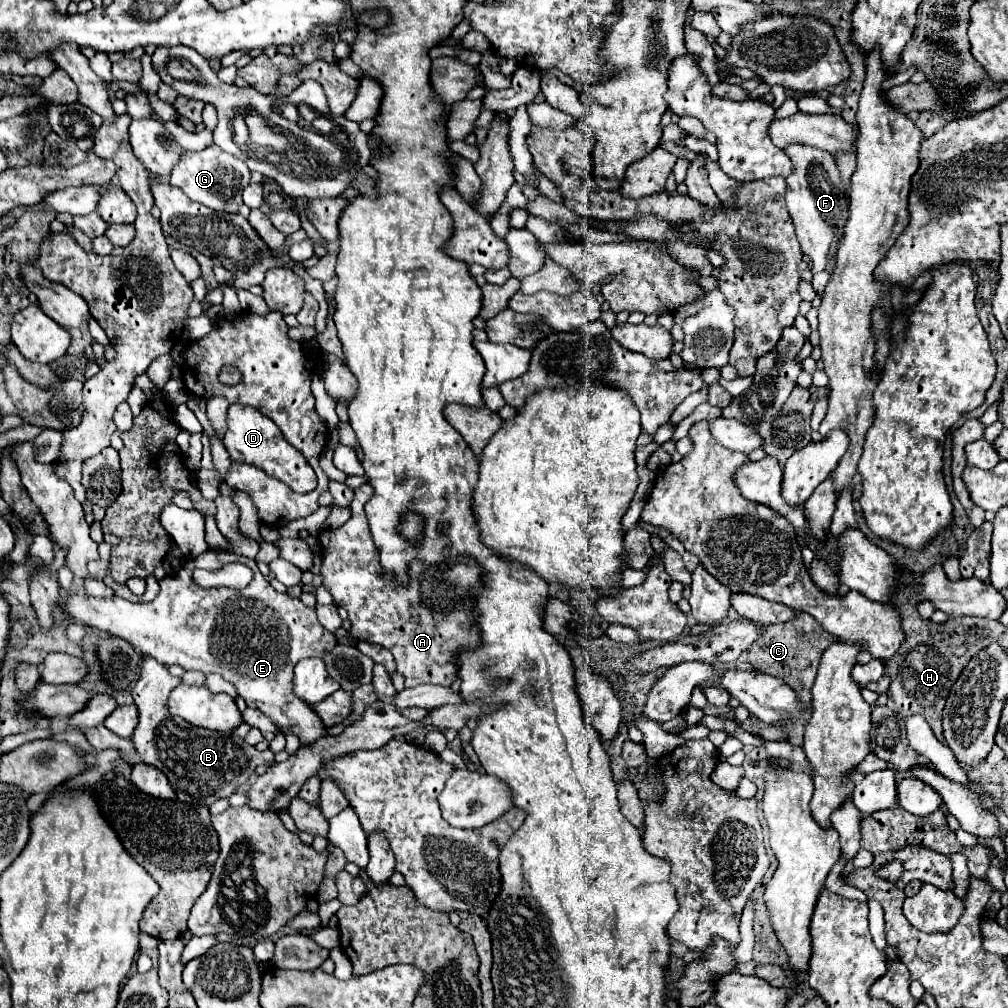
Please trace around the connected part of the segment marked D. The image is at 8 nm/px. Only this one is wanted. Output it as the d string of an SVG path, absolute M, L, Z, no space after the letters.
M232 404L228 408L228 430L224 434L224 446L230 454L232 462L238 464L252 464L270 476L276 476L284 484L288 484L294 492L312 492L316 488L316 474L312 466L304 460L304 456L292 448L280 428L264 414L260 414L256 408Z

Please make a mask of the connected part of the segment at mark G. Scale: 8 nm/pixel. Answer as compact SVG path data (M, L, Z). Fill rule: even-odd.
M214 144L200 152L186 152L180 158L180 164L170 174L170 186L180 188L190 200L204 204L216 212L238 212L242 204L242 190L248 186L248 182L248 166L240 158L224 152Z

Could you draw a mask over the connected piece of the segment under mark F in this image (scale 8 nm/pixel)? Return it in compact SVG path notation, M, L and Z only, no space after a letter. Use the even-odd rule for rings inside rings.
M790 144L784 152L794 164L794 172L786 178L786 206L794 222L800 248L812 260L812 272L816 274L826 270L828 262L836 256L838 242L844 236L844 224L848 222L846 190L840 182L840 172L832 154L804 144Z

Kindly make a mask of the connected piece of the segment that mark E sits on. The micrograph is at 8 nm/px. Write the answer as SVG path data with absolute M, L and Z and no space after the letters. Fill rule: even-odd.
M210 550L198 558L186 560L184 566L176 574L166 574L164 580L160 582L160 592L152 602L132 604L118 596L94 598L88 594L70 592L66 596L66 600L62 602L62 610L82 624L88 624L92 628L108 632L114 638L126 640L128 644L132 644L132 648L136 648L136 652L140 652L142 656L152 656L156 662L160 662L164 666L176 664L176 666L182 666L184 670L200 670L204 674L210 674L210 672L220 674L224 680L228 680L236 686L238 694L246 700L246 704L250 708L260 708L260 712L264 712L276 724L276 728L280 732L290 730L292 734L296 734L302 746L310 746L318 738L324 738L324 736L340 734L344 725L349 725L350 722L359 719L366 708L378 700L372 683L363 684L352 692L352 714L346 720L346 724L344 722L334 728L324 728L324 724L320 724L320 716L316 716L312 712L312 708L308 704L304 704L304 700L300 700L294 694L294 690L292 690L292 680L294 680L292 674L294 672L292 670L304 658L322 656L324 652L330 652L336 646L334 634L318 624L314 608L304 606L300 602L300 598L294 598L286 592L276 592L270 586L270 582L260 574L254 560L250 560L250 558L236 558L236 560L240 564L246 564L254 572L252 582L246 588L242 588L240 592L232 590L232 588L200 588L194 582L192 572L196 568L208 568L208 570L220 568L220 552Z

